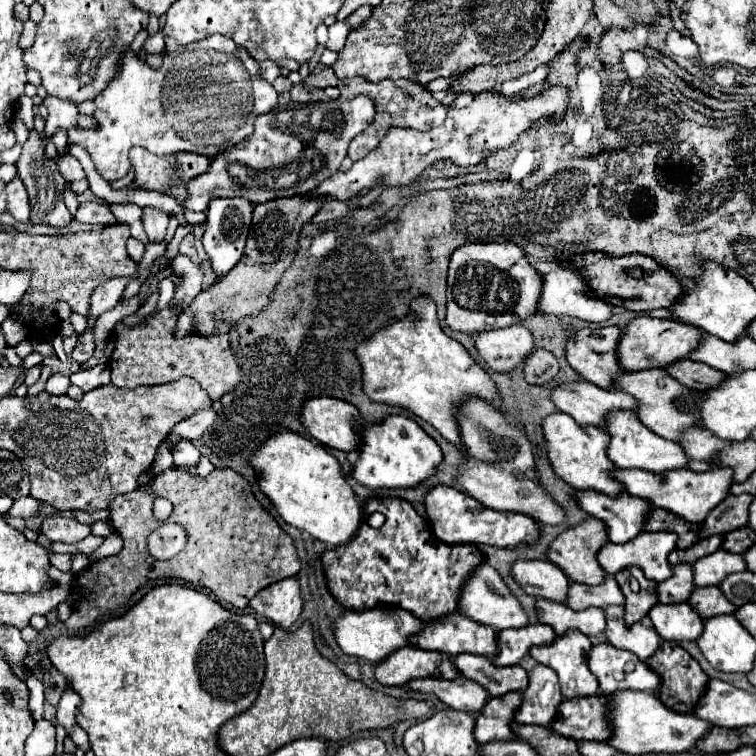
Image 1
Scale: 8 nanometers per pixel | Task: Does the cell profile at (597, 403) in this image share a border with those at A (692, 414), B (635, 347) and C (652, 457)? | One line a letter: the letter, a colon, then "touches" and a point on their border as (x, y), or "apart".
A: touches (630, 396)
B: apart
C: touches (613, 410)

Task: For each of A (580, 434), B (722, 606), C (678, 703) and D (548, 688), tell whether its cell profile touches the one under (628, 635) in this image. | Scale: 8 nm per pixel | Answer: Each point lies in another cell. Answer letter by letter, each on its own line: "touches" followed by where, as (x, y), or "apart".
A: apart
B: apart
C: touches (653, 652)
D: apart

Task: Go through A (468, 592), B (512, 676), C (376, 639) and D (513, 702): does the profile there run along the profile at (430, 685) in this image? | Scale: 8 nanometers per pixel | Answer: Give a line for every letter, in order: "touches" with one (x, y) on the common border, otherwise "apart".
A: apart
B: touches (476, 682)
C: apart
D: touches (484, 705)

